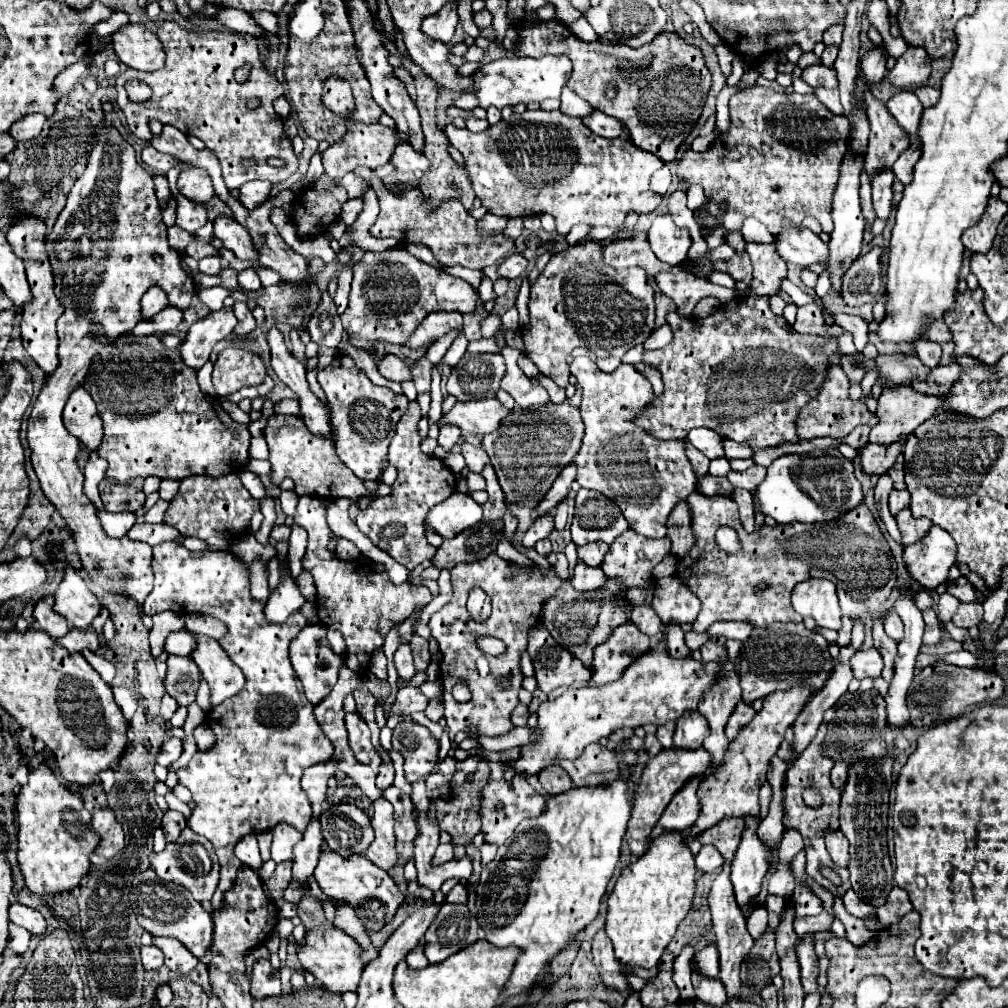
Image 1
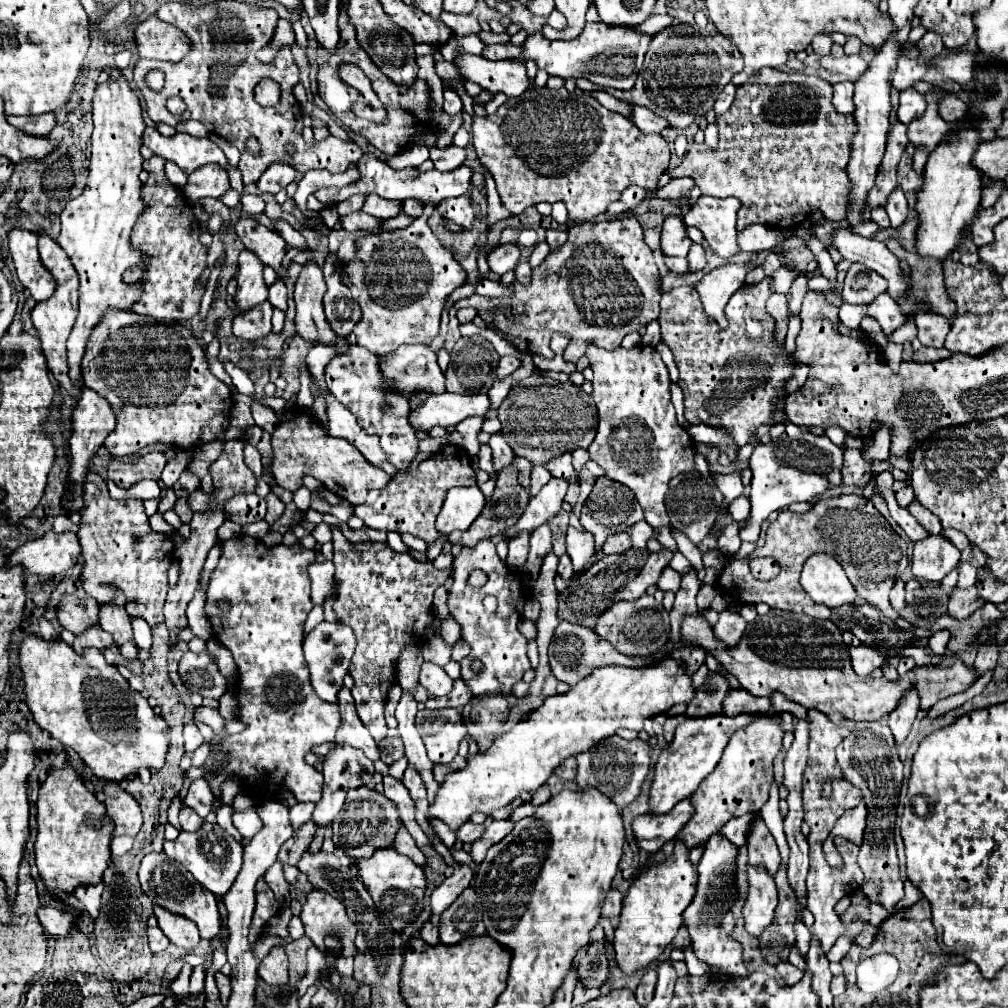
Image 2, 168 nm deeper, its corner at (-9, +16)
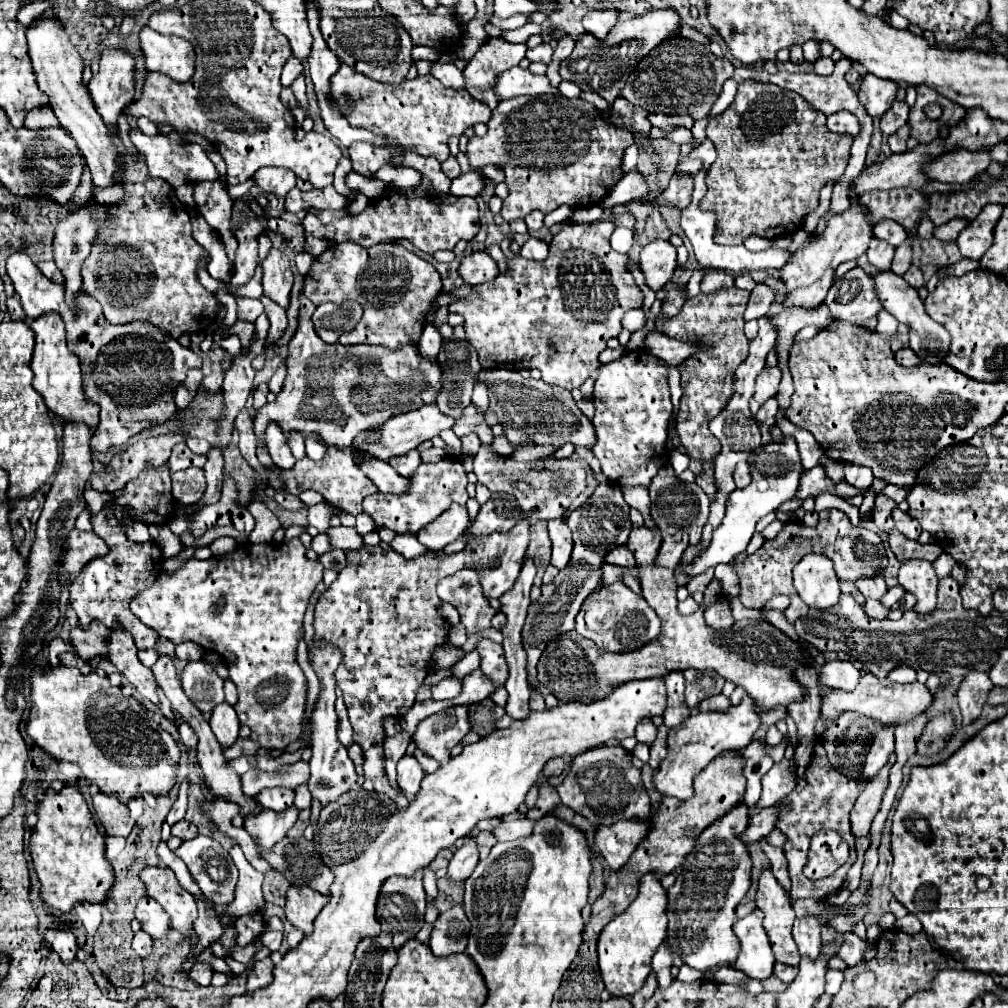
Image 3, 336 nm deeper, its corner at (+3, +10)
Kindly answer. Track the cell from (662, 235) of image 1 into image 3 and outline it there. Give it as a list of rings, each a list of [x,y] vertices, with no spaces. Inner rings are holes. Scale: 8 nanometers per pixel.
[[[652,240],[640,252],[640,270],[652,292],[660,292],[670,282],[676,266],[676,248],[666,240]]]

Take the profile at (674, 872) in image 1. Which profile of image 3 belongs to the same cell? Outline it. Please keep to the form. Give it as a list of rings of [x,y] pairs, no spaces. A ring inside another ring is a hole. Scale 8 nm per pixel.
[[[652,872],[644,874],[644,878],[640,878],[638,898],[600,932],[598,966],[610,996],[632,996],[644,986],[648,974],[652,972],[650,960],[658,946],[666,940],[666,902],[666,890],[660,886],[660,880]]]

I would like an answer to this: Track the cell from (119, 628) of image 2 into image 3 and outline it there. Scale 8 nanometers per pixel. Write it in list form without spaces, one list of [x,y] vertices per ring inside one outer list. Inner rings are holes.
[[[110,630],[110,644],[108,644],[108,652],[110,652],[110,662],[128,678],[130,684],[136,686],[136,690],[148,698],[152,704],[160,706],[158,694],[156,694],[156,678],[152,674],[150,668],[146,668],[140,660],[138,660],[138,648],[134,644],[132,634],[128,634],[126,630]]]

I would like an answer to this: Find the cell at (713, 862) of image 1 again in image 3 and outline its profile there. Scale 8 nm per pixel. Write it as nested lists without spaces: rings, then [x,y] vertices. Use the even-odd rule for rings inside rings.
[[[774,806],[772,808],[766,808],[766,810],[760,810],[758,814],[752,816],[748,830],[740,838],[746,844],[758,842],[760,838],[766,838],[776,828],[776,814],[780,814],[780,810],[776,810]]]

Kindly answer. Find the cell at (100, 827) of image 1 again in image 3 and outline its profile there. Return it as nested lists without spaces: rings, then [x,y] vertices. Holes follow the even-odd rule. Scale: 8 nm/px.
[[[98,792],[96,796],[92,796],[92,806],[94,806],[94,814],[96,814],[100,826],[104,828],[104,832],[108,836],[126,838],[130,834],[132,826],[136,824],[134,818],[130,816],[130,810],[126,808],[126,804],[122,804],[114,796]]]

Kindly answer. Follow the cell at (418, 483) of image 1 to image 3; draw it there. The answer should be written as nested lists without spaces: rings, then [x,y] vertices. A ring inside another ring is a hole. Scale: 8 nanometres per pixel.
[[[446,456],[444,460],[440,460],[436,464],[422,464],[418,468],[418,472],[410,478],[410,484],[412,484],[412,488],[408,494],[392,496],[392,494],[378,492],[364,500],[364,512],[374,518],[378,528],[392,528],[398,534],[404,534],[404,532],[416,534],[420,528],[424,528],[434,518],[438,518],[444,510],[448,510],[448,506],[452,502],[464,506],[468,500],[466,470],[464,470],[462,462],[452,456]]]

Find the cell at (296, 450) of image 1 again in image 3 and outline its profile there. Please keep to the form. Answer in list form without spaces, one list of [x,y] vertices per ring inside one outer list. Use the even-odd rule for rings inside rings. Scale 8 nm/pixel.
[[[328,448],[324,458],[320,462],[314,462],[310,458],[302,458],[300,462],[294,464],[292,470],[282,470],[282,480],[276,478],[272,472],[270,474],[270,484],[274,488],[280,488],[280,486],[286,486],[286,490],[294,496],[298,496],[300,492],[304,490],[316,490],[320,492],[326,502],[334,508],[340,508],[344,512],[350,512],[354,516],[358,516],[362,512],[362,500],[368,496],[368,494],[376,494],[378,488],[376,484],[372,484],[372,480],[352,462],[352,456],[350,456],[350,450],[336,450],[336,448]]]

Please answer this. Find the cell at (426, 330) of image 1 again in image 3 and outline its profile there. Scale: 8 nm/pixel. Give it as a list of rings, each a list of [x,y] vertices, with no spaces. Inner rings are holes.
[[[610,222],[566,226],[550,242],[550,254],[546,260],[536,262],[522,256],[506,258],[508,270],[504,274],[498,274],[492,282],[472,288],[466,298],[460,298],[448,306],[450,312],[466,318],[466,340],[476,348],[482,368],[538,368],[546,384],[556,384],[566,390],[580,388],[584,380],[590,378],[590,372],[598,368],[598,354],[606,348],[606,340],[620,334],[622,316],[632,308],[642,308],[644,302],[642,290],[626,270],[628,256],[610,248],[612,232],[614,224]]]

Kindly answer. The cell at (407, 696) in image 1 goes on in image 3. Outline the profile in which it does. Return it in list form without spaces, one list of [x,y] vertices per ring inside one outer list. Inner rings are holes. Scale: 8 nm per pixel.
[[[446,678],[446,680],[440,680],[438,684],[432,686],[432,698],[434,700],[456,698],[460,692],[462,692],[462,680],[458,680],[458,678]]]

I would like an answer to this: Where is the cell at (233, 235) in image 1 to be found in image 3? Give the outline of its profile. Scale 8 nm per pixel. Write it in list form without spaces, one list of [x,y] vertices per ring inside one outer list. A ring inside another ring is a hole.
[[[272,248],[268,258],[262,262],[262,270],[264,270],[262,278],[264,296],[268,296],[286,310],[290,304],[290,290],[294,284],[294,274],[288,256],[282,250]]]

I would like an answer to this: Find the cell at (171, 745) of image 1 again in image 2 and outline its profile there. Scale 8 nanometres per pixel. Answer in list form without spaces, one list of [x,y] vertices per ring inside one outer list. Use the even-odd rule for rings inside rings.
[[[186,724],[184,726],[184,750],[194,752],[202,742],[204,742],[204,738],[198,732],[198,728],[194,724]]]

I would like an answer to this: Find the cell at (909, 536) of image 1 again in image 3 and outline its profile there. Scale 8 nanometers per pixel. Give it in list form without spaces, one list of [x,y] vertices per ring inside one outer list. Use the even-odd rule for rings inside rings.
[[[894,508],[894,510],[892,510],[892,518],[894,518],[894,524],[896,524],[896,530],[900,530],[906,538],[912,538],[912,540],[918,538],[918,534],[920,534],[920,524],[918,524],[912,516],[908,516],[908,514],[902,512],[900,508]]]

